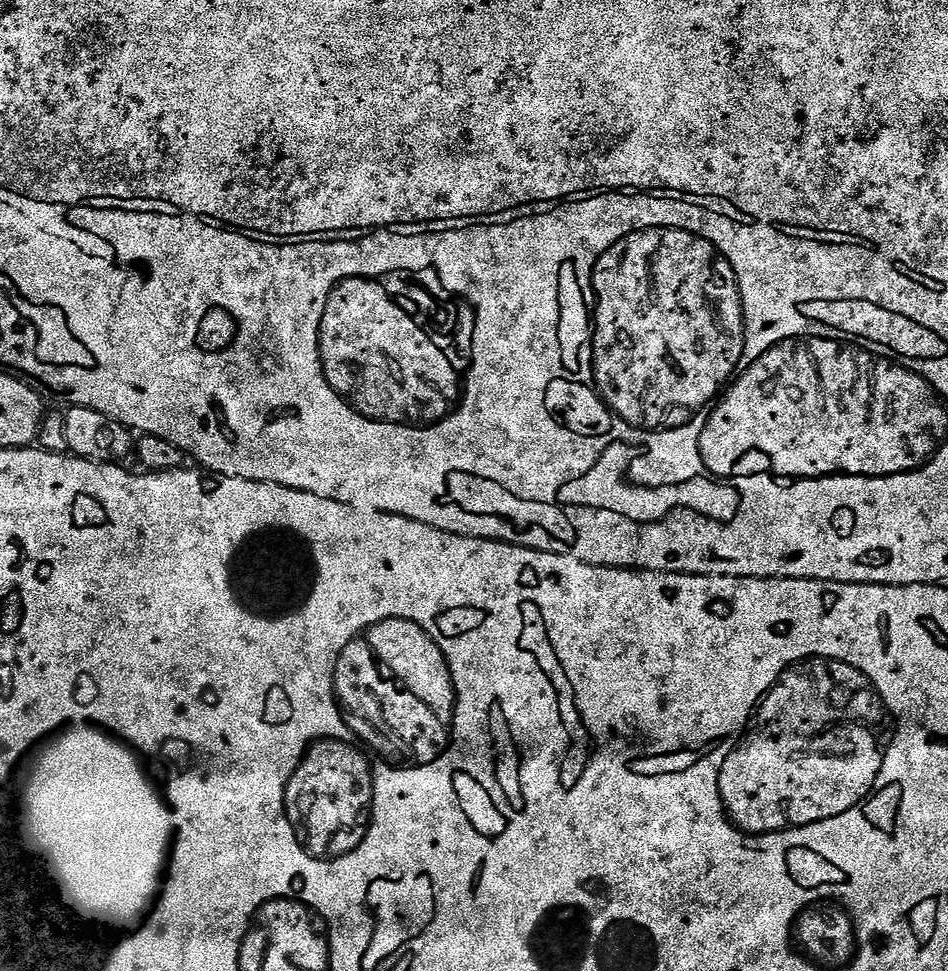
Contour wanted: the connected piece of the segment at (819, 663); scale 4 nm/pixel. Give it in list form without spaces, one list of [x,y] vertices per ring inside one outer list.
[[[808,652],[804,656],[796,656],[796,660],[788,660],[776,676],[752,700],[752,708],[748,708],[748,716],[744,716],[744,728],[740,728],[740,736],[732,740],[732,748],[728,748],[728,756],[720,760],[720,772],[716,772],[716,796],[720,796],[720,812],[724,816],[728,828],[744,836],[745,842],[755,846],[768,840],[768,836],[788,836],[788,832],[804,832],[804,828],[816,828],[816,824],[828,824],[828,820],[840,820],[840,816],[848,816],[848,812],[856,812],[856,808],[864,808],[872,796],[876,796],[880,788],[880,776],[884,776],[884,768],[888,768],[888,756],[892,756],[892,748],[900,744],[900,716],[892,712],[892,704],[888,704],[888,696],[880,692],[880,684],[860,668],[860,664],[852,664],[852,660],[844,660],[844,656],[828,656],[828,652]]]

